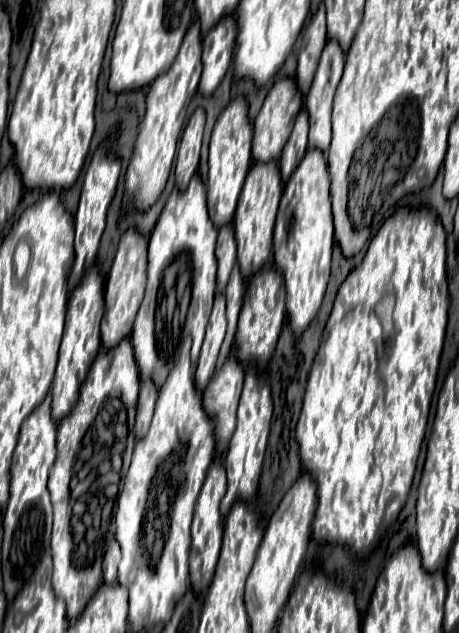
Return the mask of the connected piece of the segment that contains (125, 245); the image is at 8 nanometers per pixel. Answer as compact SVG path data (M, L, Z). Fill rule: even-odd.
M128 229L118 245L112 269L106 279L106 311L102 319L102 347L104 349L114 349L120 341L128 339L132 333L134 317L138 313L138 305L142 303L144 289L146 289L146 249L148 249L148 239L142 237L138 231Z

